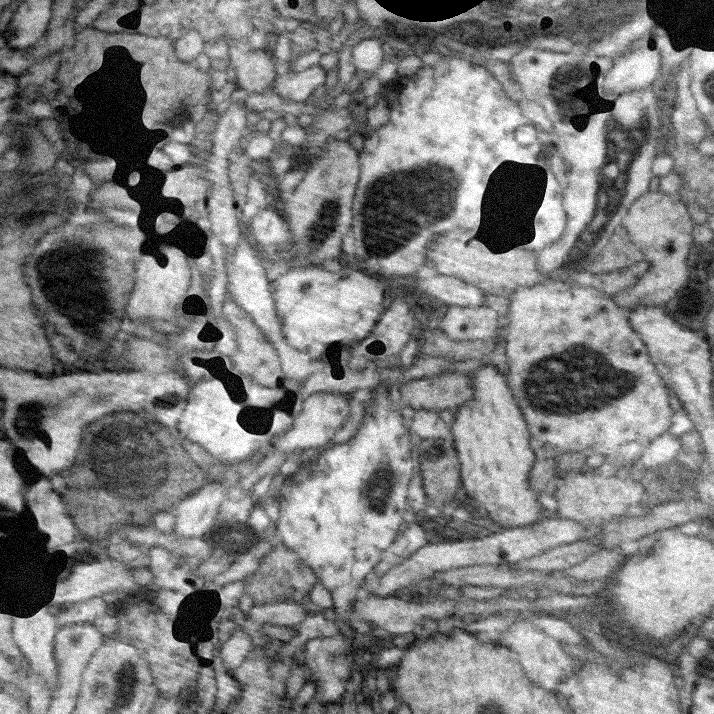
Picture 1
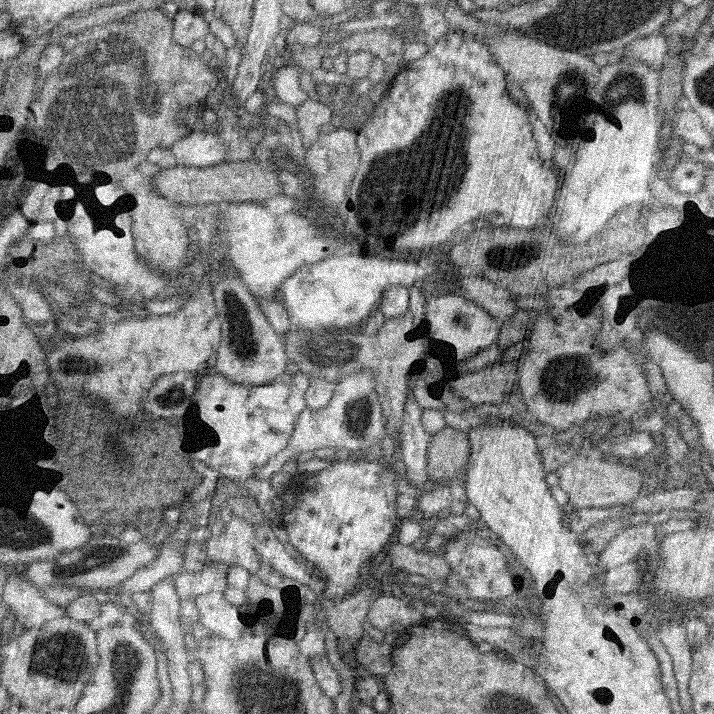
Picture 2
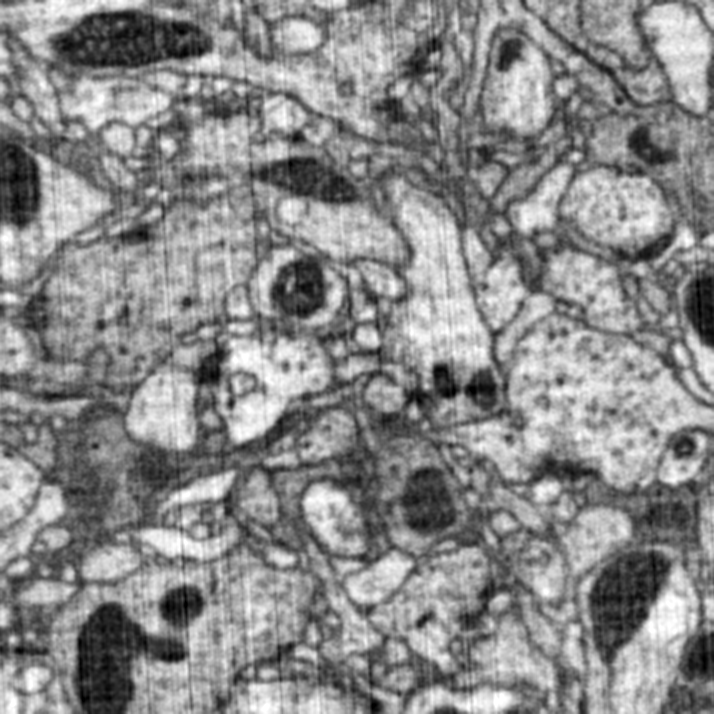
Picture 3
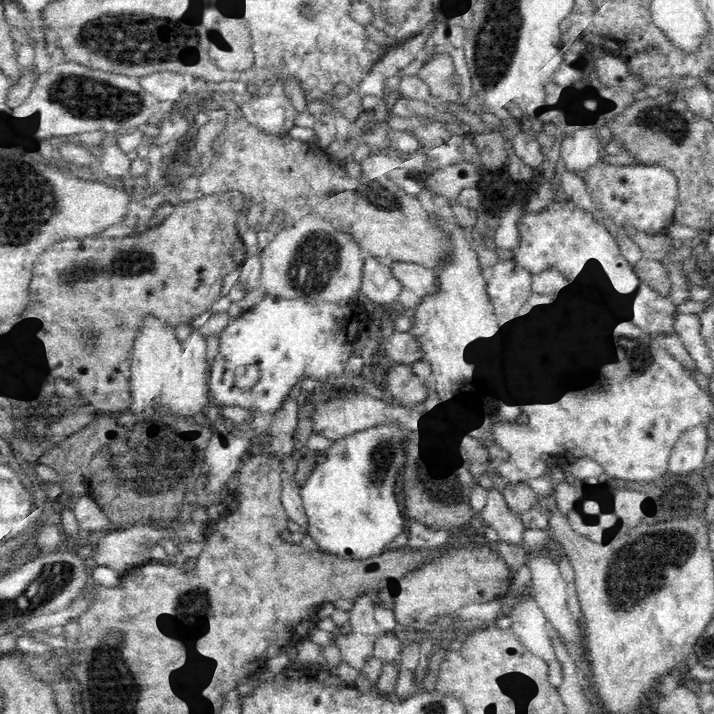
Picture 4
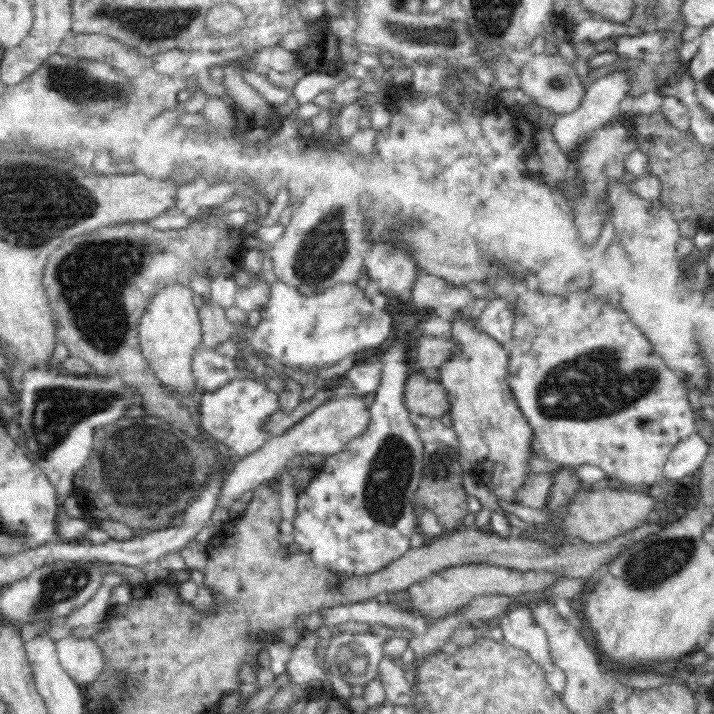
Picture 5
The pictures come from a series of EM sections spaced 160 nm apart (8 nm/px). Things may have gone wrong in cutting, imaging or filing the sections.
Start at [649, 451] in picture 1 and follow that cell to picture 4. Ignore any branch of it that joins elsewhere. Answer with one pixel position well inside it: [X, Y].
[690, 454]

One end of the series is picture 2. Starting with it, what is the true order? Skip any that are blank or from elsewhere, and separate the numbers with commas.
2, 1, 5, 4, 3

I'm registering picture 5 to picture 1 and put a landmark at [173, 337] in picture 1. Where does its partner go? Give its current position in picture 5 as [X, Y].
[184, 340]

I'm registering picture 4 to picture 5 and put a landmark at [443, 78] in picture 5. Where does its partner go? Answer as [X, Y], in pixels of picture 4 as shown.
[445, 89]

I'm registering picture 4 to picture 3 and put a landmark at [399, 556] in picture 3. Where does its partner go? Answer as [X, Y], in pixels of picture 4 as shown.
[408, 548]

